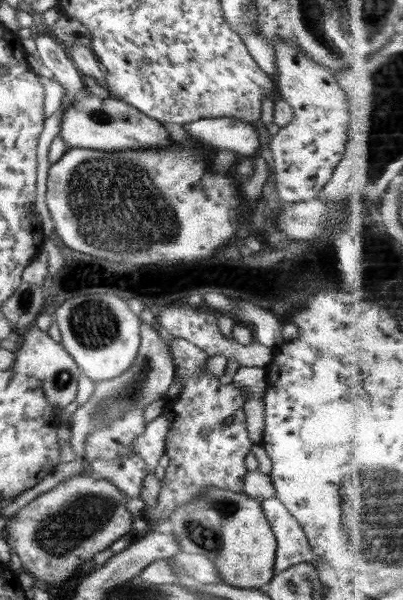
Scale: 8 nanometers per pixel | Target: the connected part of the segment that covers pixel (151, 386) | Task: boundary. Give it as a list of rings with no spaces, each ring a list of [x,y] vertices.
[[[140,322],[140,347],[134,363],[127,369],[107,381],[96,382],[90,399],[72,414],[70,447],[80,459],[84,456],[84,443],[88,434],[94,428],[109,425],[110,421],[117,419],[123,411],[131,407],[146,407],[156,400],[160,400],[168,392],[170,385],[175,381],[175,365],[170,353],[169,342],[163,341],[158,334],[157,325]]]

